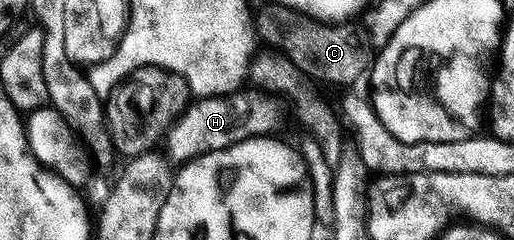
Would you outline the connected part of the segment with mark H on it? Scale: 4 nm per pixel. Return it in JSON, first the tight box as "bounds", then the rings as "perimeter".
{"bounds":[164,88,282,164],"perimeter":[[[243,88],[220,98],[198,98],[191,101],[164,135],[165,157],[171,163],[185,164],[208,152],[216,152],[220,148],[242,142],[245,138],[271,135],[274,132],[272,130],[282,122],[282,110],[277,100],[277,97],[269,93]]]}

